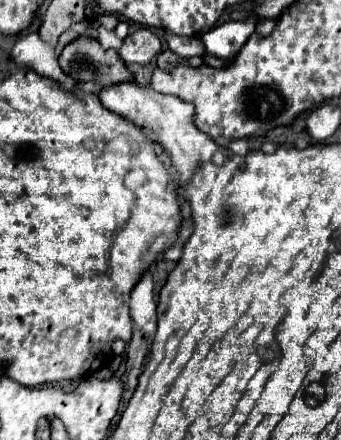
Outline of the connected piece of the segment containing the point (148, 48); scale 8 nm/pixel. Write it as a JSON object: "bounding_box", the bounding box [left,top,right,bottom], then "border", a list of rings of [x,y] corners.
{"bounding_box":[119,29,161,65],"border":[[[139,29],[123,39],[119,57],[125,61],[125,65],[133,65],[133,63],[147,65],[159,51],[161,51],[159,37],[149,29]]]}

